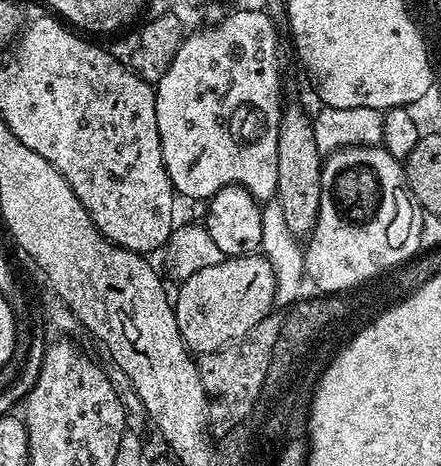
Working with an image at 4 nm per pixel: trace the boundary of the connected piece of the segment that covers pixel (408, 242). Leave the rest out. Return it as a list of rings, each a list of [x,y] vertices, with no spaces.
[[[378,145],[342,147],[330,152],[322,160],[322,164],[321,203],[316,225],[306,240],[304,254],[305,275],[310,282],[311,279],[315,282],[316,292],[347,293],[370,284],[376,277],[407,263],[420,253],[424,246],[425,212],[411,194],[407,173],[400,160],[394,159],[382,145]]]

